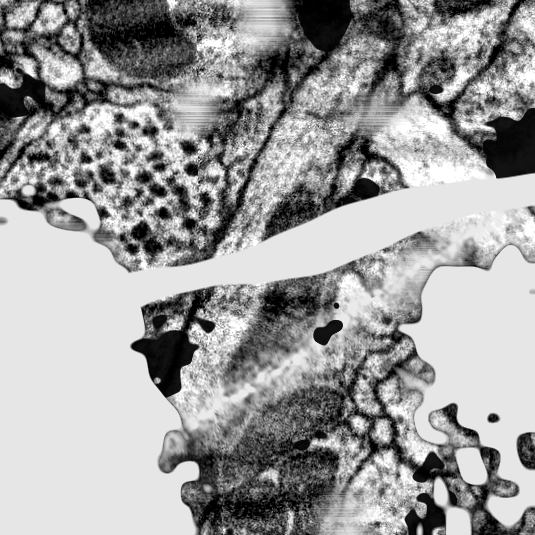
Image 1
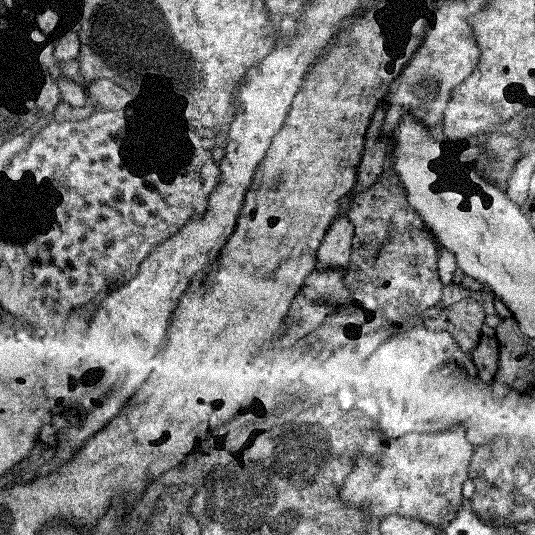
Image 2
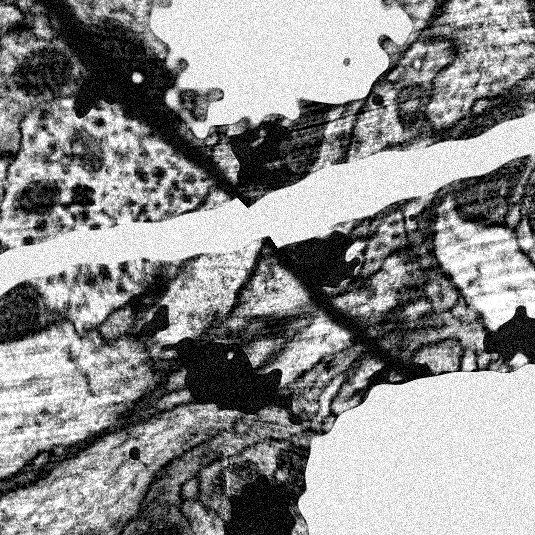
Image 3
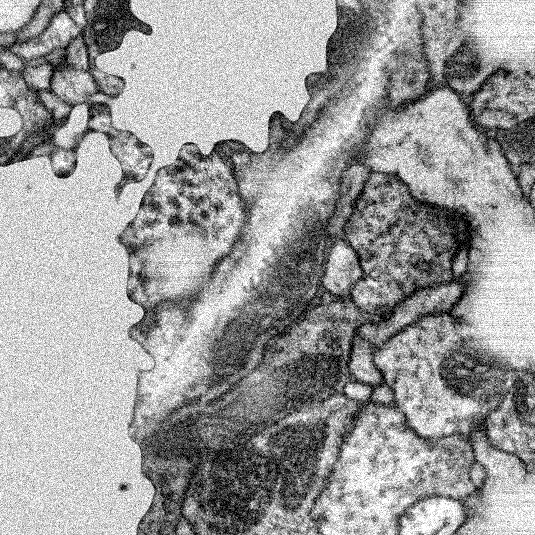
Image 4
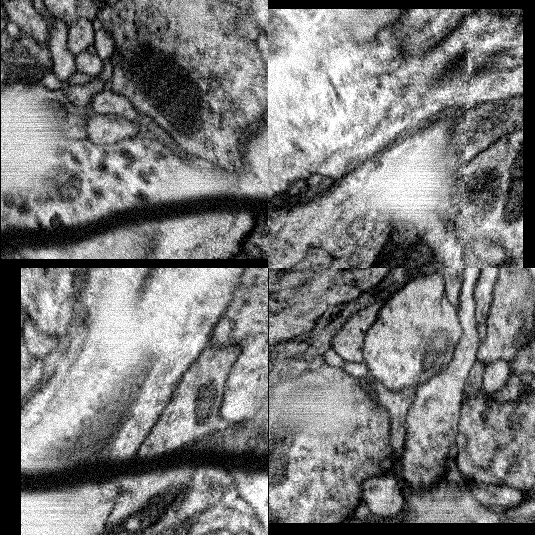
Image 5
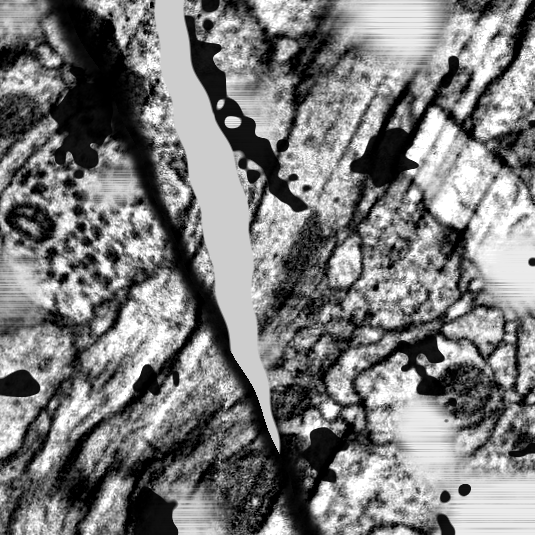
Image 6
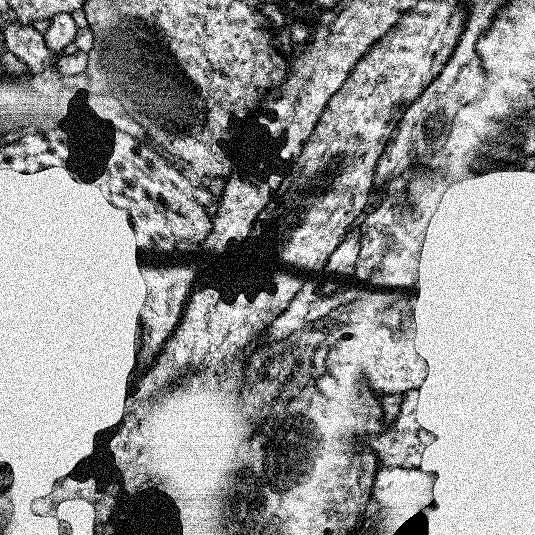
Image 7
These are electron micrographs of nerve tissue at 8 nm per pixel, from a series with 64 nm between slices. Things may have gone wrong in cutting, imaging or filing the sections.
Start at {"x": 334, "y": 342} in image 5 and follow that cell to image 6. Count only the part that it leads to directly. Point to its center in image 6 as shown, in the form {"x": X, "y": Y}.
{"x": 341, "y": 378}

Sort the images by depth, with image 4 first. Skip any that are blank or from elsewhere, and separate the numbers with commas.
4, 1, 6, 2, 7, 3, 5

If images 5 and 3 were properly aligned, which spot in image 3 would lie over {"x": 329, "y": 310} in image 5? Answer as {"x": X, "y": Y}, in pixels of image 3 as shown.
{"x": 321, "y": 362}

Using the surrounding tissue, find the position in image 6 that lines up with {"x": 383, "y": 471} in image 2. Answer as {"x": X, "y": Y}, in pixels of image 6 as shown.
{"x": 365, "y": 479}

